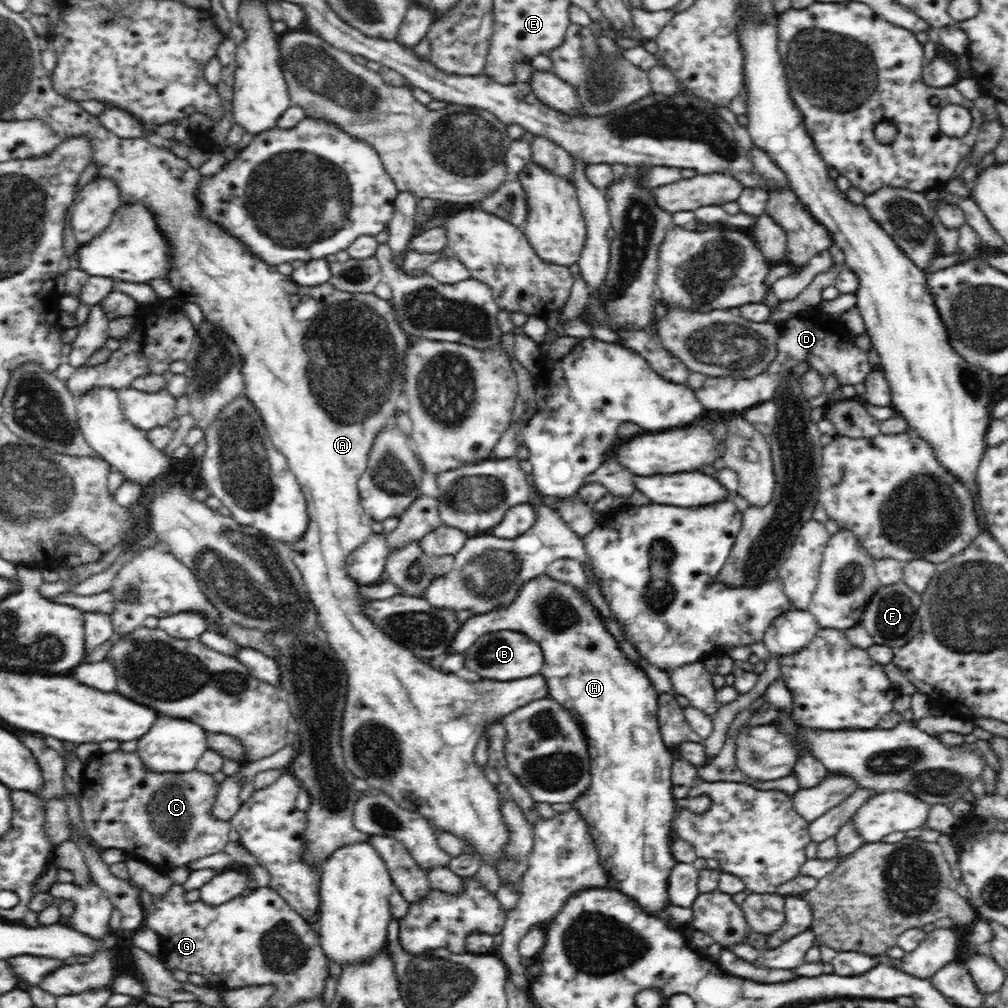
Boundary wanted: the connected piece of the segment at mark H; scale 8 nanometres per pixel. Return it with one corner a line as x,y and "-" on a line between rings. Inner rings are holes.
542,574
542,576
538,576
538,578
532,578
532,580
526,580
526,584
522,584
522,588
518,588
518,592
516,592
516,593
515,593
515,594
514,594
514,595
512,595
512,596
511,596
511,597
513,597
513,596
514,596
514,602
512,602
512,604
510,604
510,606
508,606
508,604
506,604
506,606
502,606
502,608
496,608
496,609
495,609
495,610
492,610
492,612
486,612
486,614
476,614
476,615
472,615
472,616
471,616
471,617
469,617
469,618
468,618
468,619
467,619
467,620
466,620
466,621
465,621
465,623
464,623
464,624
461,624
461,627
460,627
460,628
459,628
459,629
458,629
458,630
457,630
457,633
456,633
456,634
455,634
455,637
454,637
454,640
451,640
451,645
450,645
450,648
449,648
449,651
448,651
448,652
447,652
447,654
456,654
456,652
461,652
461,653
464,653
464,652
465,652
465,651
467,651
467,650
468,650
468,648
470,648
470,646
472,646
472,644
474,644
474,642
476,642
476,640
478,640
478,638
480,638
480,636
482,636
482,635
485,635
485,634
486,634
486,633
488,633
488,632
490,632
490,633
491,633
491,632
496,632
496,631
499,631
499,630
509,630
509,631
518,631
518,632
521,632
521,633
524,633
524,634
526,634
526,635
528,635
528,636
529,636
529,637
530,637
530,638
531,638
531,639
532,639
532,640
535,640
535,641
536,641
536,642
537,642
537,643
538,643
538,644
539,644
539,645
540,645
540,648
541,648
541,649
542,649
542,650
543,650
543,654
544,654
544,664
543,664
543,666
542,666
542,669
541,669
541,673
540,673
540,674
541,674
541,676
542,676
542,677
544,677
544,679
545,679
545,681
546,681
546,684
547,684
547,687
548,687
548,697
550,697
550,698
551,698
551,699
552,699
552,700
555,700
555,701
556,701
556,702
558,702
558,704
561,704
561,705
562,705
562,706
563,706
563,707
564,707
564,708
565,708
565,709
566,709
566,710
568,710
568,712
572,712
572,713
573,713
573,717
574,717
574,718
575,718
575,719
576,719
576,720
577,720
577,721
578,721
578,722
579,722
579,723
580,723
580,724
581,724
581,727
582,727
582,730
583,730
583,731
584,731
584,736
585,736
585,737
586,737
586,740
587,740
587,743
588,743
588,752
589,752
589,757
590,757
590,774
591,774
591,783
590,783
590,786
589,786
589,788
588,788
588,790
587,790
587,791
586,791
586,792
584,792
584,794
581,794
581,795
580,795
580,796
579,796
579,797
578,797
578,798
577,798
577,799
576,799
576,800
575,800
575,801
574,801
574,802
573,802
573,803
571,803
571,806
572,806
572,807
573,807
573,808
574,808
574,809
576,809
576,810
578,810
578,811
579,811
579,815
580,815
580,816
581,816
581,817
582,817
582,818
583,818
583,819
584,819
584,820
585,820
585,821
586,821
586,824
587,824
587,825
588,825
588,828
589,828
589,831
590,831
590,834
591,834
591,837
592,837
592,840
593,840
593,843
594,843
594,844
595,844
595,847
596,847
596,850
597,850
597,851
598,851
598,858
599,858
599,861
600,861
600,862
601,862
601,865
602,865
602,867
604,867
604,871
606,871
606,873
608,873
608,879
610,879
610,882
611,882
611,883
610,883
610,884
609,884
609,886
608,886
608,887
607,887
607,888
608,888
608,889
610,889
610,890
614,890
614,891
618,891
618,892
621,892
621,894
624,894
624,895
625,895
625,896
628,896
628,897
630,897
630,898
632,898
632,899
633,899
633,900
634,900
634,901
635,901
635,902
636,902
636,903
637,903
637,904
638,904
638,907
640,907
640,909
642,909
642,911
644,911
644,912
646,912
646,913
650,913
650,915
654,915
654,917
660,917
660,918
663,918
663,920
665,920
665,921
666,921
666,922
668,922
668,923
670,923
670,921
668,921
668,920
666,920
666,919
664,919
664,917
661,917
661,913
662,913
662,912
663,912
663,911
664,911
664,910
665,910
665,909
666,909
666,908
667,908
667,907
668,907
668,906
669,906
669,905
670,905
670,904
671,904
671,901
670,901
670,898
669,898
669,895
668,895
668,880
669,880
669,879
670,879
670,873
672,873
672,870
673,870
673,869
674,869
674,866
676,866
676,863
677,863
677,861
676,861
676,859
675,859
675,858
674,858
674,856
673,856
673,855
672,855
672,851
671,851
671,849
670,849
670,832
672,832
672,828
673,828
673,819
674,819
674,815
675,815
675,813
676,813
676,806
675,806
675,803
674,803
674,798
673,798
673,795
672,795
672,787
673,787
673,783
672,783
672,780
671,780
671,766
672,766
672,763
673,763
673,755
672,755
672,754
671,754
671,752
670,752
670,751
669,751
669,750
668,750
668,749
667,749
667,748
666,748
666,745
665,745
665,744
664,744
664,741
663,741
663,738
662,738
662,735
661,735
661,732
660,732
660,729
659,729
659,722
658,722
658,719
657,719
657,712
658,712
658,696
659,696
659,695
658,695
658,693
657,693
657,692
656,692
656,689
654,689
654,686
653,686
653,685
652,685
652,683
650,683
650,679
648,679
648,676
647,676
647,674
646,674
646,673
645,673
645,672
644,672
644,670
642,670
642,668
641,668
641,667
640,667
640,666
639,666
639,664
634,664
634,663
632,663
632,661
631,661
631,660
628,660
628,657
627,657
627,656
626,656
626,655
625,655
625,653
624,653
624,652
623,652
623,650
622,650
622,649
621,649
621,647
620,647
620,646
619,646
619,644
617,644
617,641
616,641
616,640
615,640
615,637
614,637
614,636
613,636
613,634
610,634
610,633
609,633
609,632
608,632
608,631
607,631
607,630
606,630
606,627
605,627
605,624
604,624
604,623
603,623
603,620
602,620
602,619
601,619
601,618
602,618
602,616
601,616
601,615
600,615
600,614
599,614
599,612
598,612
598,611
597,611
597,610
596,610
596,609
595,609
595,608
594,608
594,606
592,606
592,604
591,604
591,603
590,603
590,600
589,600
589,599
588,599
588,597
587,597
587,596
586,596
586,594
585,594
585,592
578,592
578,591
577,591
577,590
576,590
576,589
575,589
575,588
573,588
573,586
570,586
570,585
569,585
569,584
568,584
568,583
567,583
567,582
560,582
560,581
559,581
559,580
554,580
554,579
553,579
553,578
550,578
550,577
549,577
549,576
548,576
548,575
547,575
547,574

